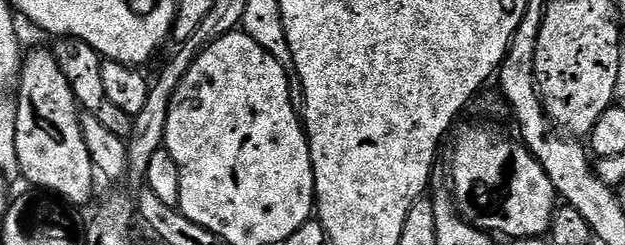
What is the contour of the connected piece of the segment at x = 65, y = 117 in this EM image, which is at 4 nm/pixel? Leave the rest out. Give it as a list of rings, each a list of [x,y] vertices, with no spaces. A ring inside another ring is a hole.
[[[29,49],[24,56],[24,67],[20,73],[20,93],[16,95],[16,103],[18,104],[18,164],[23,181],[28,181],[32,188],[39,188],[44,192],[51,192],[53,195],[59,196],[63,201],[71,204],[73,207],[81,208],[92,198],[92,174],[94,175],[94,167],[90,160],[90,152],[86,152],[86,140],[82,136],[82,128],[80,127],[81,109],[76,101],[74,92],[70,88],[70,80],[66,80],[66,76],[62,72],[62,68],[58,64],[55,53],[51,49],[48,50],[31,50]]]

